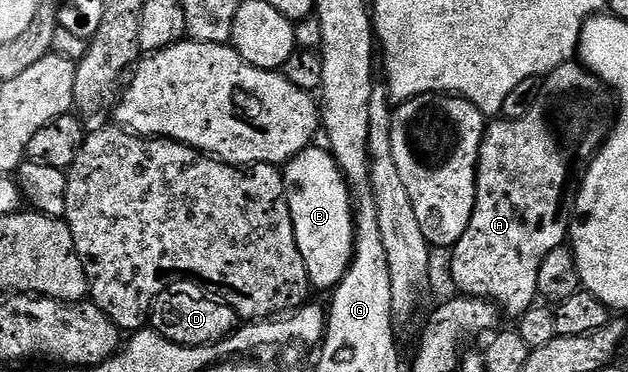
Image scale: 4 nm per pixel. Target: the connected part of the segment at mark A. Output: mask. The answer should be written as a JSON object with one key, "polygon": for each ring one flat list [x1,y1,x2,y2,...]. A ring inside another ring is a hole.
{"polygon":[[577,60,568,61,565,65,556,67,551,73,545,74,538,91,539,102,524,115,515,121,505,119,494,119,486,126,486,134,482,136,482,146,478,156,478,178,476,179,476,207,472,211,472,219,468,223,468,231,452,247,450,257,450,277,454,280,454,285,459,294,468,297,482,297,485,301,492,301,498,306,503,314,511,313,514,319,517,319,535,304,538,297,538,276,540,275,540,263,544,263,548,251,556,251,563,248,568,241,568,230,572,220,572,206,574,198,578,196,578,187,582,180,590,160,595,153,601,149,606,138,609,137,612,128,612,109,610,113,610,101,612,105,612,93,607,89,604,82,591,73,585,65]]}

